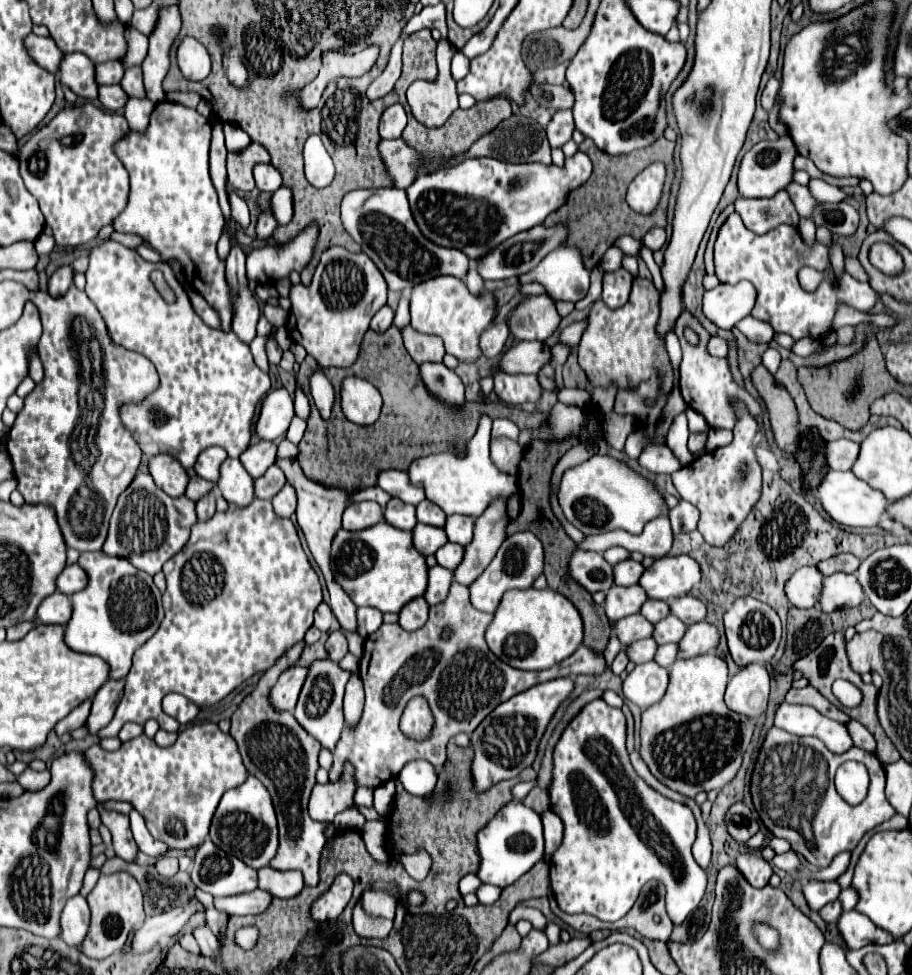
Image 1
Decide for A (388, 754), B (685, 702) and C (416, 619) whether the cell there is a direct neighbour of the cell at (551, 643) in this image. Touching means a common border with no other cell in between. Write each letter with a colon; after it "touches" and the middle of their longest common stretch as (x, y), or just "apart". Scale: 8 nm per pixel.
A: touches (516, 667)
B: apart
C: apart

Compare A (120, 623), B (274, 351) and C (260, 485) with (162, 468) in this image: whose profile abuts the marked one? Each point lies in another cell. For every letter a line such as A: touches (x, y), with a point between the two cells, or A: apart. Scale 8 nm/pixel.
A: apart
B: apart
C: apart

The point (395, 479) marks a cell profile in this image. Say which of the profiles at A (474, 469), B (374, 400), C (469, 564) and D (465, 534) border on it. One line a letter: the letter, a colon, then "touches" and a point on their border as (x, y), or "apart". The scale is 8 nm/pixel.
A: touches (416, 484)
B: apart
C: apart
D: apart

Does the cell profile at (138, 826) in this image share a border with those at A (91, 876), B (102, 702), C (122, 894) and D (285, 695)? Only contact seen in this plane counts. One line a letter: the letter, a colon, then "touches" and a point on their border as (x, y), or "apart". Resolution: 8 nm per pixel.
A: apart
B: apart
C: apart
D: apart

